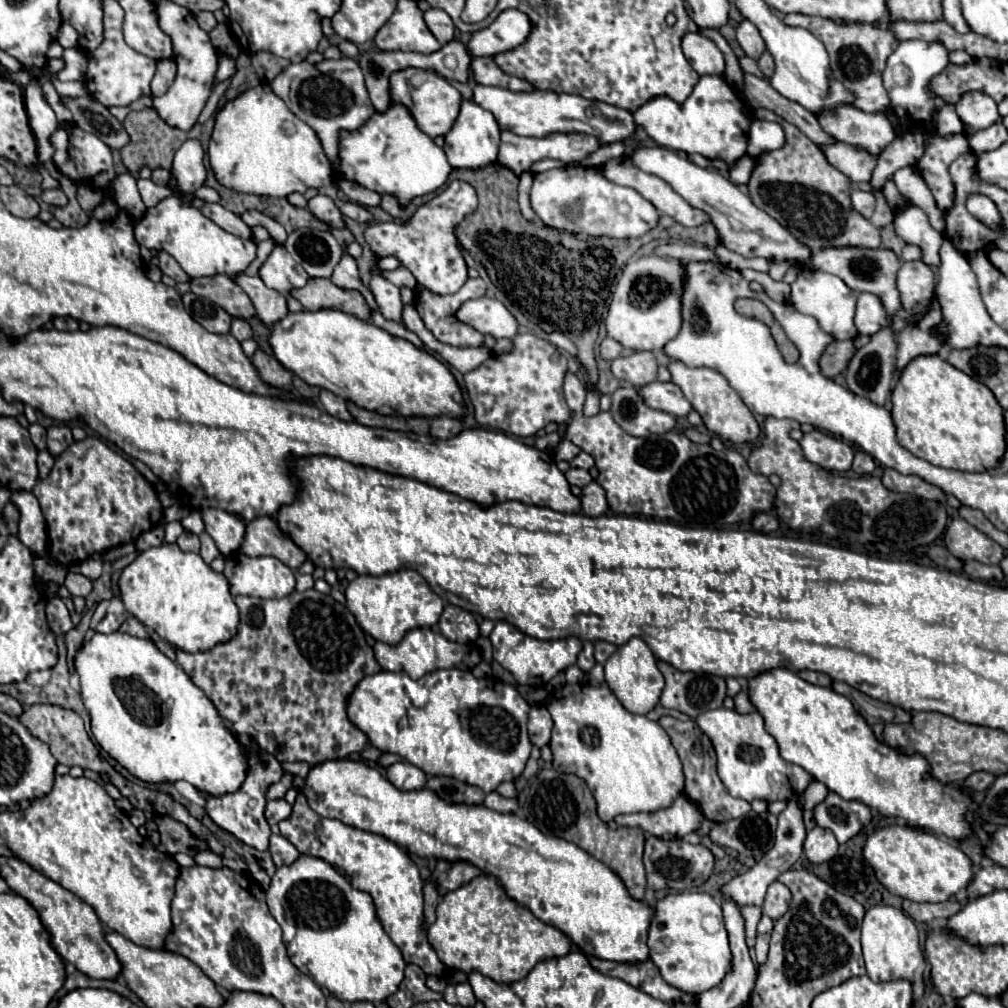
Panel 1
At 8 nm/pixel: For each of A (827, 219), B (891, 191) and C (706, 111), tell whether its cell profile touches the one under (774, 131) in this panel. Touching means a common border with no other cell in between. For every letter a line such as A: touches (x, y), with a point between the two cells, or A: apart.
A: touches (783, 130)
B: apart
C: touches (747, 136)

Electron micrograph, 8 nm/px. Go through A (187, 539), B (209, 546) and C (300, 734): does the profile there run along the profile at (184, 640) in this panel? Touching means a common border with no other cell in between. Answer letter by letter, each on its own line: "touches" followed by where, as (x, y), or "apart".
A: touches (185, 550)
B: touches (203, 559)
C: touches (218, 643)

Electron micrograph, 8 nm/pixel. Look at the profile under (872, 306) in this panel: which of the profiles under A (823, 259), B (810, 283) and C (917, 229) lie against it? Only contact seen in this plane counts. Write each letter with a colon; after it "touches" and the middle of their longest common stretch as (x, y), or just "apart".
A: touches (880, 301)
B: touches (854, 315)
C: apart

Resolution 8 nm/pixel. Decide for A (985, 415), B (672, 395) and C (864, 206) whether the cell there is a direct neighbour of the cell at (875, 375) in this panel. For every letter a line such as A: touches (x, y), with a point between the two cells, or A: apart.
A: touches (892, 389)
B: apart
C: apart

